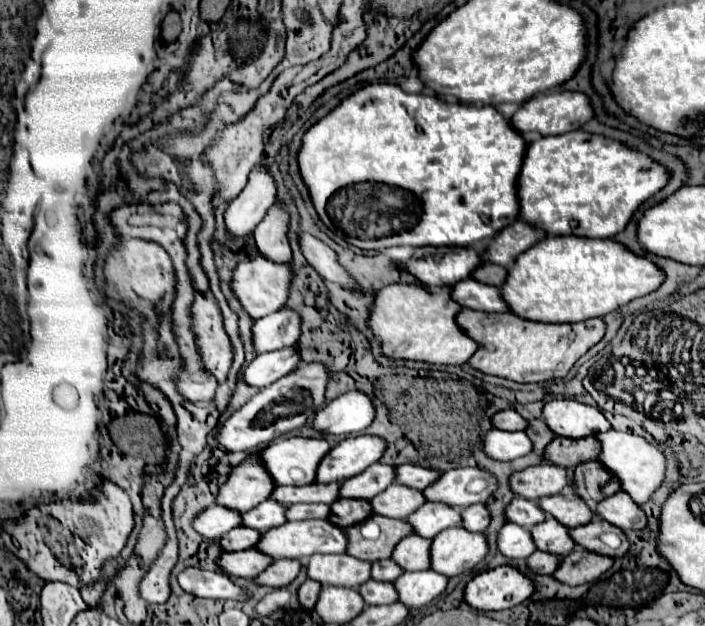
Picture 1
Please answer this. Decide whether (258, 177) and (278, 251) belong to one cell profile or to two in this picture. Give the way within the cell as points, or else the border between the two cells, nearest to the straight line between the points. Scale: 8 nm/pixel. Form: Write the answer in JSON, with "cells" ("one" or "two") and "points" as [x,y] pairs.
{"cells":"two","points":[[252,237],[257,226],[267,215],[269,208],[277,202]]}

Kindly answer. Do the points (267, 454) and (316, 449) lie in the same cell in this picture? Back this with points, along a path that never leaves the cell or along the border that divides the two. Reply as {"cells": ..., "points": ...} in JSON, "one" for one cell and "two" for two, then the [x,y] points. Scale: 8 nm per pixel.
{"cells":"one","points":[[302,458]]}

